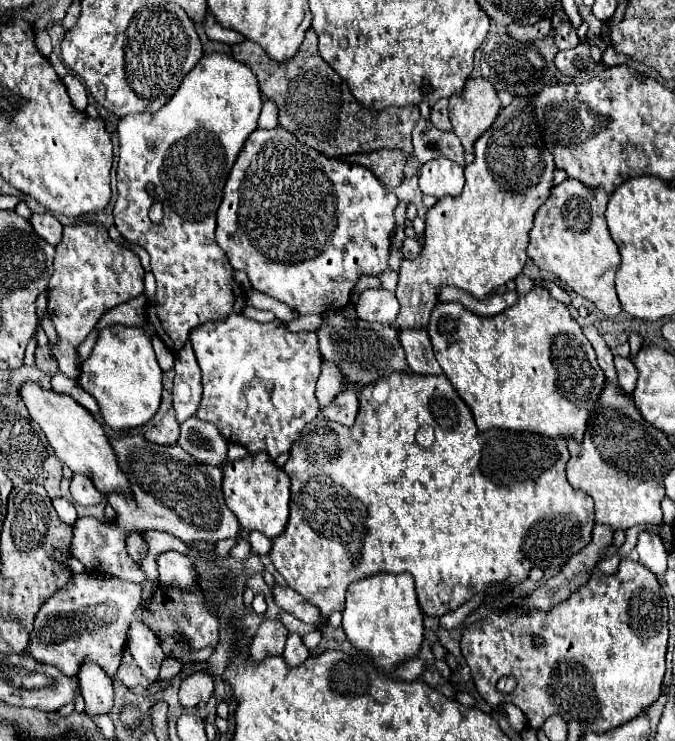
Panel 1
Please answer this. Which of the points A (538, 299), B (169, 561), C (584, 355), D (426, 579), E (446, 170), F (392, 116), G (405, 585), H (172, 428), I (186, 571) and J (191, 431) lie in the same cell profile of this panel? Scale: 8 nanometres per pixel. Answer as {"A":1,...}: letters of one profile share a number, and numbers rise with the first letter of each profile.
{"A":1,"B":2,"C":1,"D":3,"E":4,"F":5,"G":6,"H":7,"I":2,"J":8}

